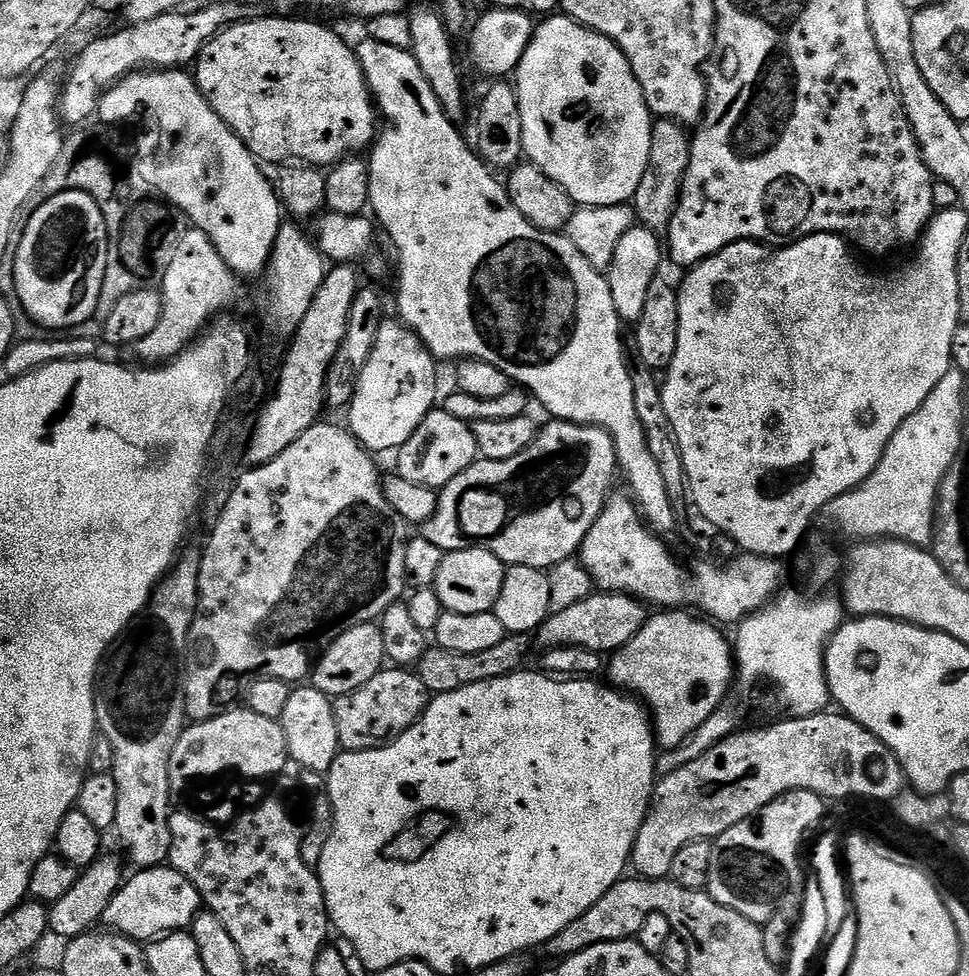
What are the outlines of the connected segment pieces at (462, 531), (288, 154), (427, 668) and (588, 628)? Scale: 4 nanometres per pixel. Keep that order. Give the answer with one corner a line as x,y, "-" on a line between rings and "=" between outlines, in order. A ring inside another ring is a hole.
555,418
547,422
522,454
505,460
477,459
458,478
439,489
434,514
422,526
426,542
434,542
445,554
471,548
490,550
506,566
517,564
551,570
556,564
573,559
613,491
612,479
618,476
616,451
606,430
=
279,14
269,15
269,20
257,18
243,20
241,24
232,24
229,28
218,33
201,51
194,61
194,79
198,90
210,102
210,106
238,134
238,138
250,149
257,161
265,165
283,165
285,162
303,162
309,166
335,166
342,160
349,159
353,154
371,149
378,135
378,109
372,98
372,91
364,77
362,66
356,57
355,47
347,44
336,32
331,32
324,24
315,24
312,20
296,20
300,18
285,18
=
505,634
498,646
482,650
479,654
454,654
454,650
432,646
415,665
414,671
428,687
429,693
453,692
462,690
462,686
474,686
474,682
490,682
494,678
506,678
521,671
527,665
524,663
528,660
531,648
534,648
533,641
524,634
=
600,592
586,597
582,602
574,602
574,606
569,606
567,610
549,616
548,621
536,629
534,640
544,650
578,646
601,654
611,654
626,646
626,642
630,642
634,634
642,630
649,615
649,609
642,600
636,600
633,596

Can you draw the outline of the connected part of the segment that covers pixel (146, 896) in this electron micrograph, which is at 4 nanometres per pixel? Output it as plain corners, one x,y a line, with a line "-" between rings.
171,866
141,868
133,873
121,883
110,906
106,906
104,911
103,923
111,931
137,942
151,942
170,932
191,929
202,911
202,901
190,878

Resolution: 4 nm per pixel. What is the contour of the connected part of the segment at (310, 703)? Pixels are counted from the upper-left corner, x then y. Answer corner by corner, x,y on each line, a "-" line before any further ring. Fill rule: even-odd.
311,686
293,687
290,699
286,701
286,710
282,710
280,725
286,734
291,763
301,764
301,769
310,772
328,773
342,751
333,697
322,694
322,690

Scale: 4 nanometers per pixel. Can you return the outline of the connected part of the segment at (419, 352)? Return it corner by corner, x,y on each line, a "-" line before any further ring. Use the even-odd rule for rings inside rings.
396,318
385,319
376,335
374,350
370,350
366,366
362,366
362,374
356,383
352,402
346,409
348,415
346,427
355,436
356,441
373,454
395,453
406,442
410,442
410,434
414,434
414,430
418,430
418,426
422,426
425,418
437,407
436,367
438,367
436,357
406,325

